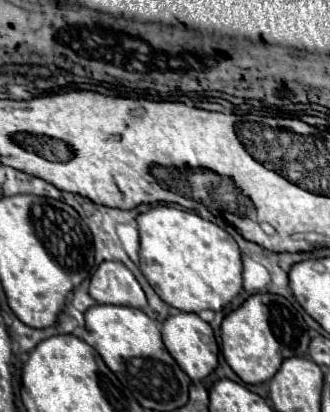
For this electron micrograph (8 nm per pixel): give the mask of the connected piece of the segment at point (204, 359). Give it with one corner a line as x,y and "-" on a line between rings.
178,312
174,316
168,316
162,324
162,340
170,356
178,362
178,366
192,378
192,382
204,380
214,368
218,366
218,344
212,334
212,328
200,320
198,314

